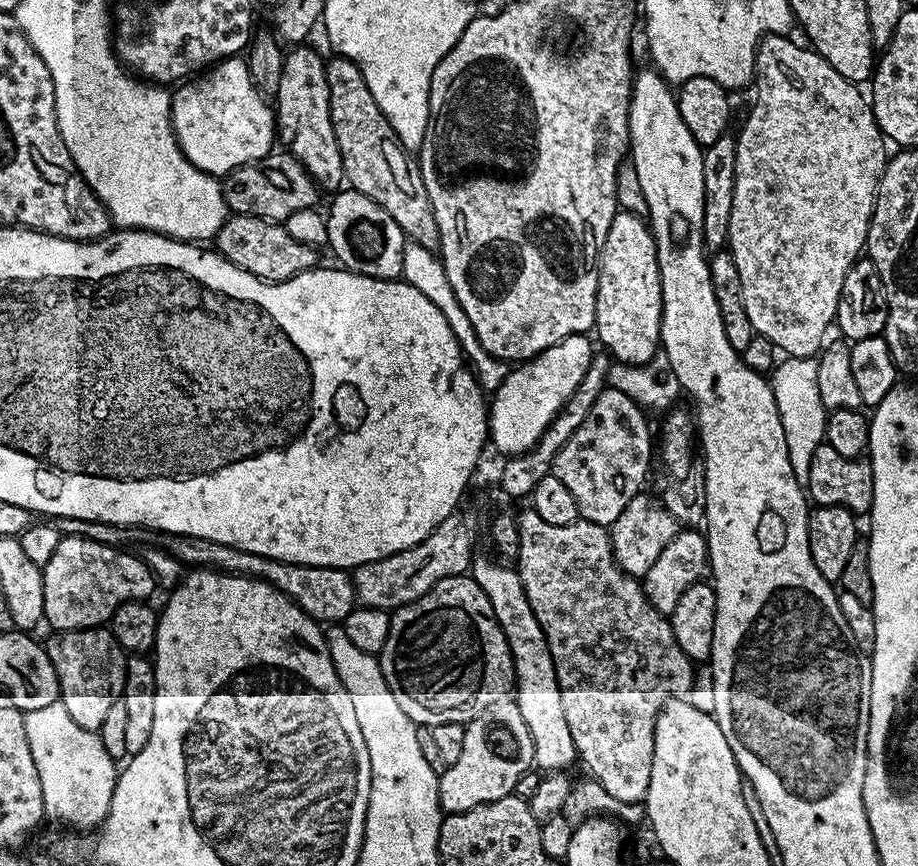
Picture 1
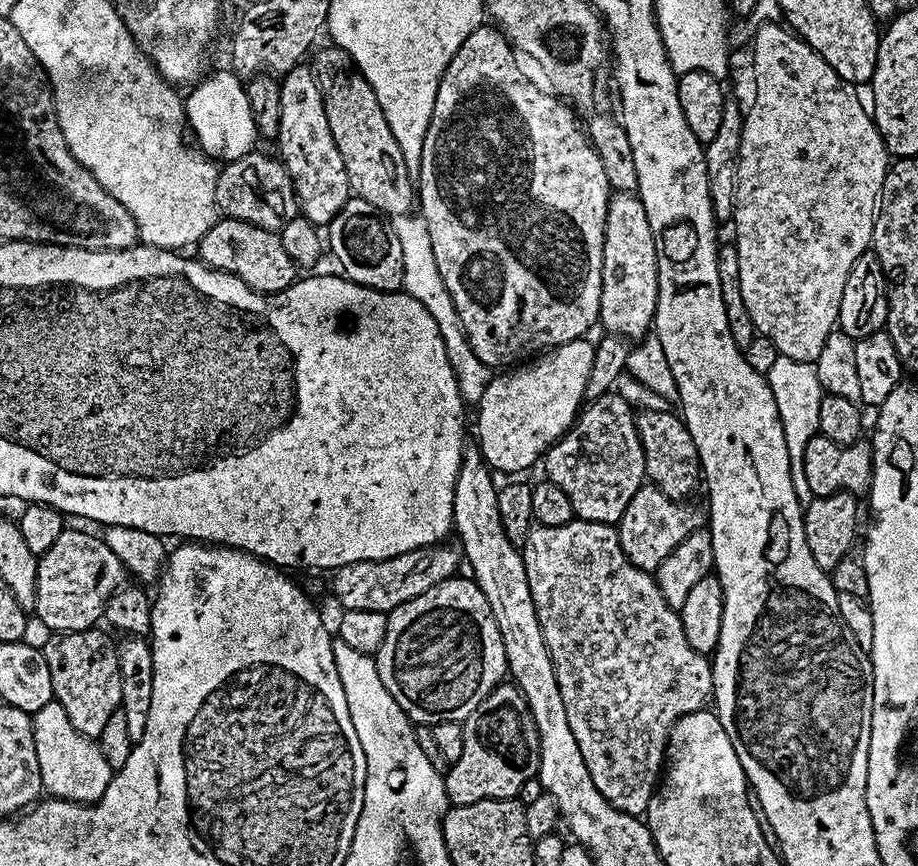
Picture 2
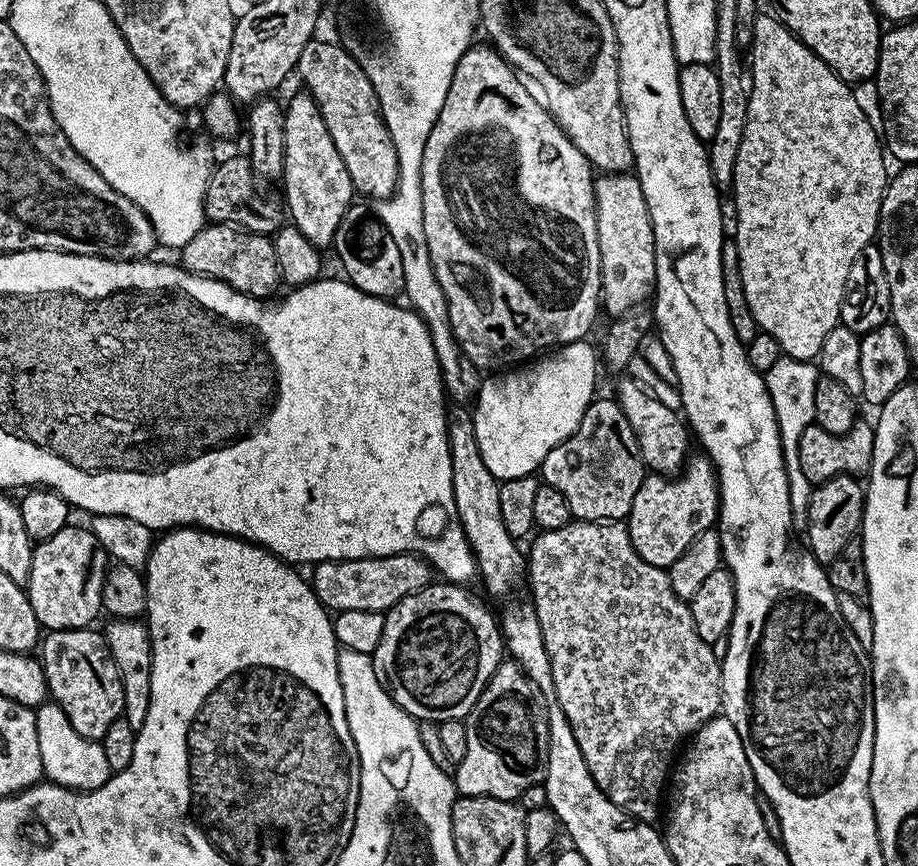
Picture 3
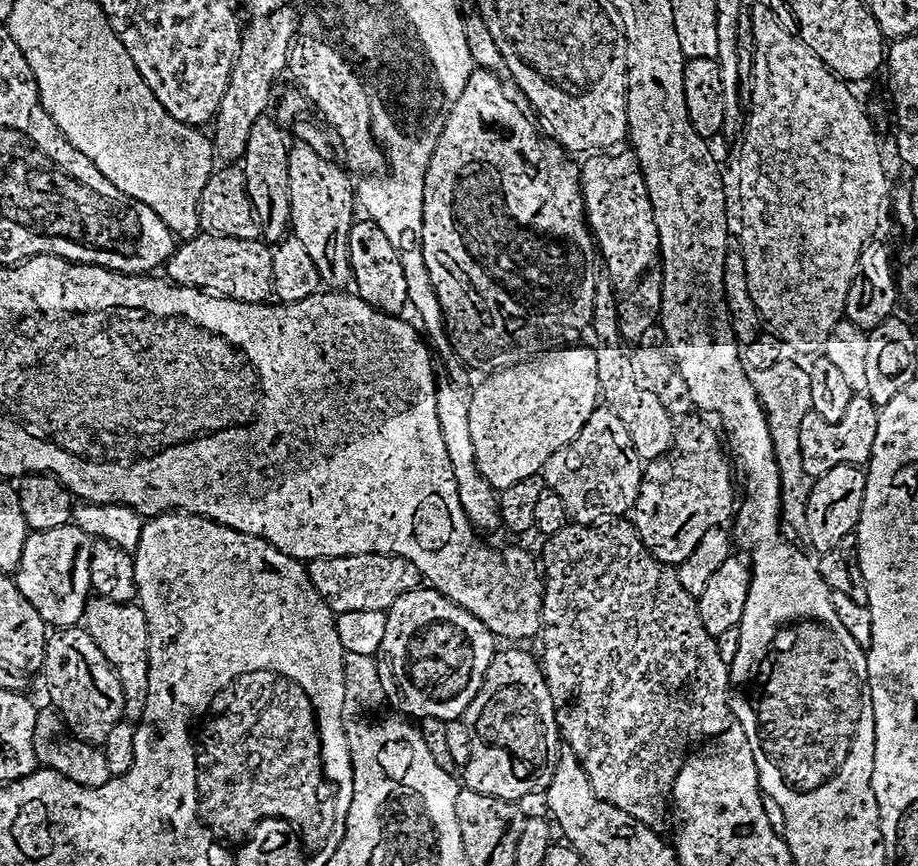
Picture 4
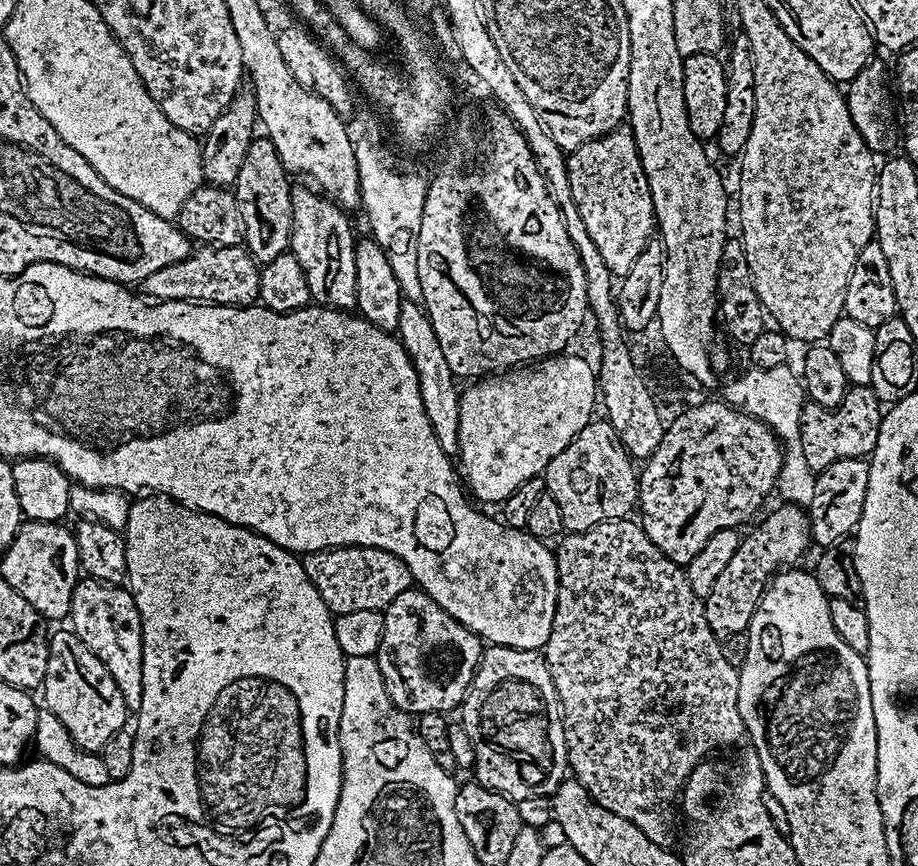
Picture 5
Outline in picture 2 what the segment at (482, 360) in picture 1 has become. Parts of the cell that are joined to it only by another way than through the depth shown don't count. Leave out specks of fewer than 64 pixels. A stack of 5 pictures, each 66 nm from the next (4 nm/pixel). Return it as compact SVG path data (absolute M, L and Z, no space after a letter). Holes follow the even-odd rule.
M419 214L397 215L392 220L392 225L398 234L398 242L402 246L403 291L413 296L418 302L422 302L426 310L430 310L430 316L434 318L434 322L438 322L438 330L442 334L442 340L446 342L450 366L454 370L454 378L458 378L458 390L464 398L465 405L479 405L494 372L486 362L482 362L474 354L462 330L462 322L458 318L454 298L450 298L450 290L446 290L446 282L442 282L442 274L438 274L438 262L434 262L434 246L430 246L430 230L426 230L426 222Z

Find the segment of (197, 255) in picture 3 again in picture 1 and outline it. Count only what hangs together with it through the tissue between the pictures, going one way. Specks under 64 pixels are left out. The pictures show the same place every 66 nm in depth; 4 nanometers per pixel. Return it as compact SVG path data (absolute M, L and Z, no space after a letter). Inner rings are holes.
M229 215L224 225L216 231L214 248L234 266L254 274L260 280L274 284L294 278L303 272L309 272L318 264L317 249L298 242L298 238L290 238L283 223L263 220L257 216Z

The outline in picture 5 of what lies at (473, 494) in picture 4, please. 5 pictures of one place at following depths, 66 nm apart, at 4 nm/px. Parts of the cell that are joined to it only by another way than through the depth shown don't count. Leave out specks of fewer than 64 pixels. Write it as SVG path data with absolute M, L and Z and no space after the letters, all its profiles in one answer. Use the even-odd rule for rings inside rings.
M404 300L400 305L400 327L398 335L412 359L414 370L418 374L422 406L426 406L426 418L430 418L430 430L434 430L434 438L438 438L438 446L450 458L460 455L460 439L458 438L458 418L460 417L460 392L450 366L446 366L446 354L442 354L442 346L438 346L438 338L434 334L434 326L428 321L428 313L415 300Z

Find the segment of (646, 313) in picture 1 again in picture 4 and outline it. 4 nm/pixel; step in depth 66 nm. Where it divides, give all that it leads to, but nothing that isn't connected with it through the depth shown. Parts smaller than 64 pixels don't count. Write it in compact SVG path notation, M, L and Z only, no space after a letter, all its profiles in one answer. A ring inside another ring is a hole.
M624 150L589 155L578 171L584 215L599 259L604 259L603 271L608 274L615 291L624 294L657 263L660 239L640 163L631 151L620 151Z

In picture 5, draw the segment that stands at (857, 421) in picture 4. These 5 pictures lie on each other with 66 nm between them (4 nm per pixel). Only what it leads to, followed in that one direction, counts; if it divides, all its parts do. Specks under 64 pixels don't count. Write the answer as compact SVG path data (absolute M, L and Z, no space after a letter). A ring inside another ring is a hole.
M852 386L836 408L823 408L811 402L805 403L800 419L800 437L802 438L802 454L806 454L806 462L810 470L819 474L826 466L838 462L842 458L868 458L876 449L878 434L882 426L885 409L882 401L874 394L870 386Z

